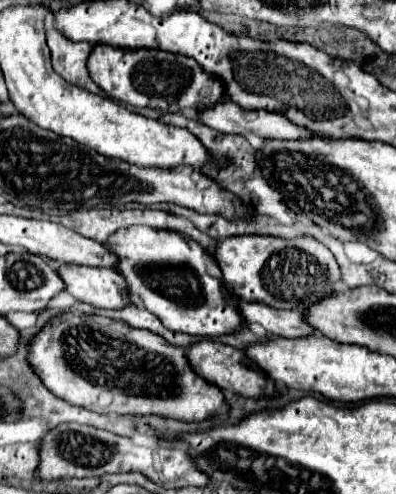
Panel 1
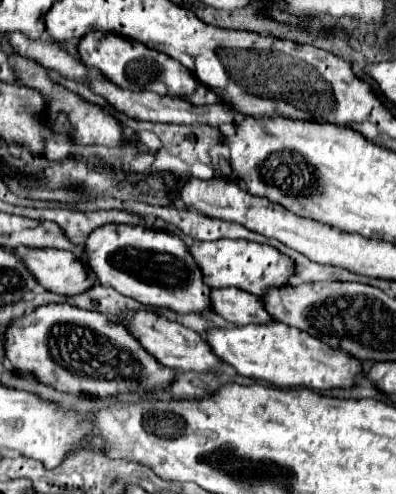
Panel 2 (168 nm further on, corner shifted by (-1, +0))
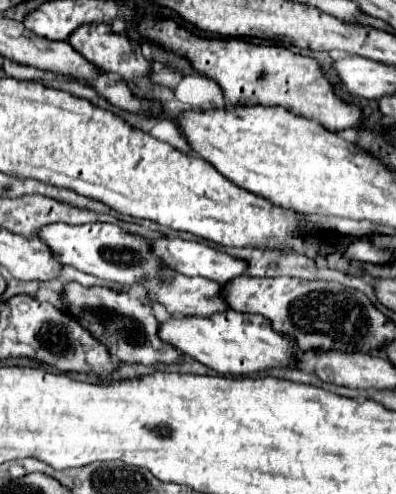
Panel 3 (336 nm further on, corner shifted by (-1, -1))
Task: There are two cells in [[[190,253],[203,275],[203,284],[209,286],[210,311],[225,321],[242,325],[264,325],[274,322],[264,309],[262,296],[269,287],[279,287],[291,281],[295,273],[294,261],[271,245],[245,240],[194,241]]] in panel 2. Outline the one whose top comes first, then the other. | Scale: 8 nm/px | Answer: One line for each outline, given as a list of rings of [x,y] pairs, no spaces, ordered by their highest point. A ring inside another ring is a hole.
[[[245,240],[194,241],[190,253],[203,275],[203,284],[209,288],[237,288],[252,296],[263,296],[269,287],[279,287],[291,281],[295,273],[294,261],[271,245]]]
[[[210,288],[210,311],[225,321],[242,325],[264,325],[274,322],[264,309],[262,296],[252,296],[237,288]]]

